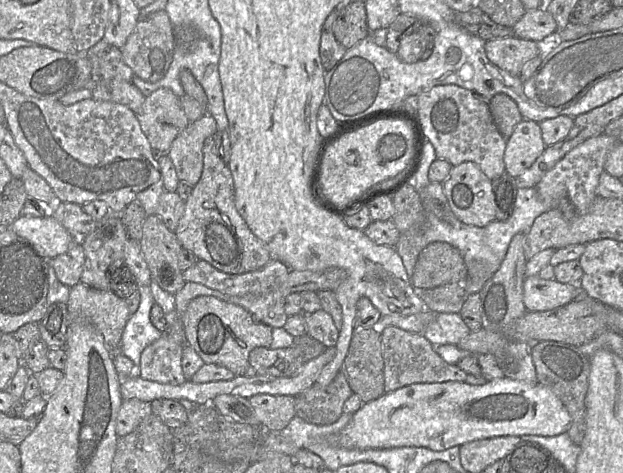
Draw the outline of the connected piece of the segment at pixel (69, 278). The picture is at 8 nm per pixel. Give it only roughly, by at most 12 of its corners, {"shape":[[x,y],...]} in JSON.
{"shape":[[76,239],[52,258],[57,278],[71,288],[79,283],[84,250]]}

